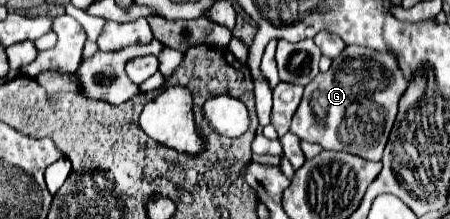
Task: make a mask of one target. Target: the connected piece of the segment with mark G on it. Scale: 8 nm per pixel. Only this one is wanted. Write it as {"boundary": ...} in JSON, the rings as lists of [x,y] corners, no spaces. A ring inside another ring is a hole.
{"boundary":[[[346,46],[340,56],[332,60],[332,66],[328,72],[318,74],[304,90],[304,98],[292,118],[292,128],[300,140],[320,144],[322,150],[336,150],[336,152],[348,152],[354,156],[360,156],[364,160],[378,162],[382,158],[382,150],[386,146],[388,134],[392,130],[392,124],[398,114],[398,102],[404,96],[408,88],[408,80],[404,78],[396,58],[392,52],[378,52],[364,46]]]}

